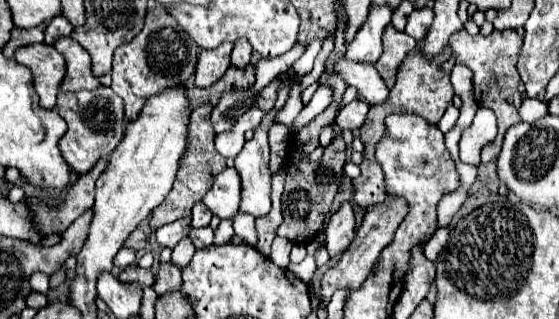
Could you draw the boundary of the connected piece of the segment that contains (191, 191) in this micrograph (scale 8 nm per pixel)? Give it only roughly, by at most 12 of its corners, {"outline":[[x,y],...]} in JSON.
{"outline":[[212,104],[190,114],[190,146],[150,226],[188,216],[226,158],[214,150]]}

